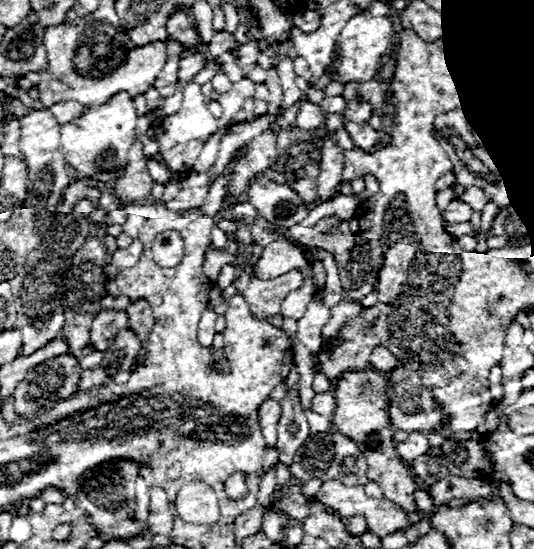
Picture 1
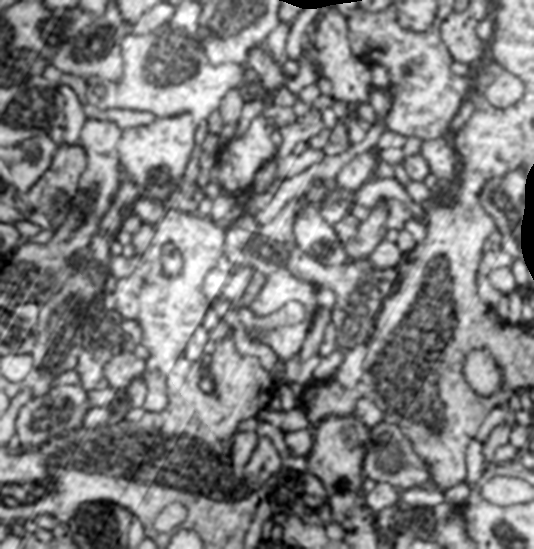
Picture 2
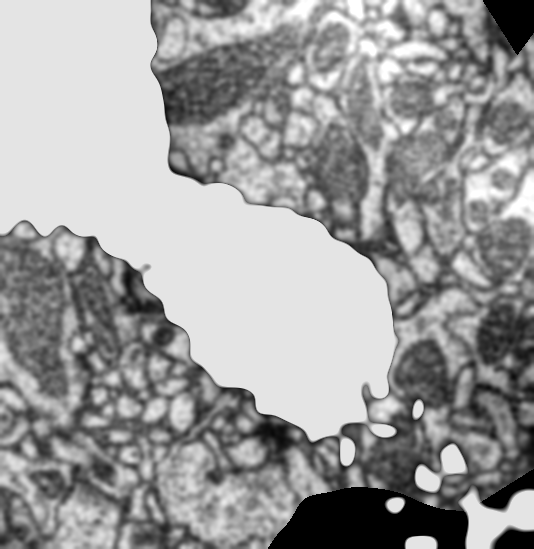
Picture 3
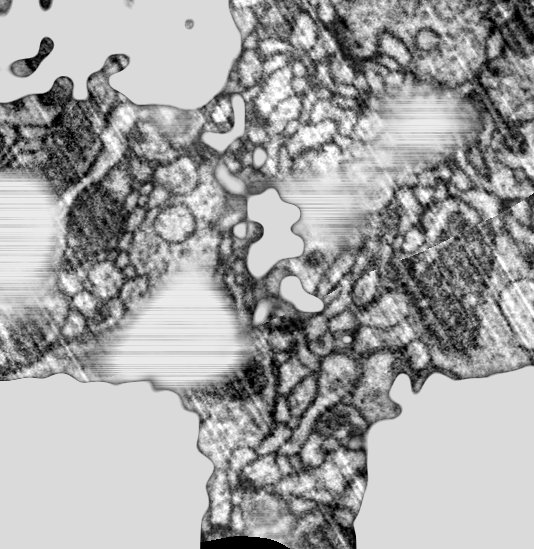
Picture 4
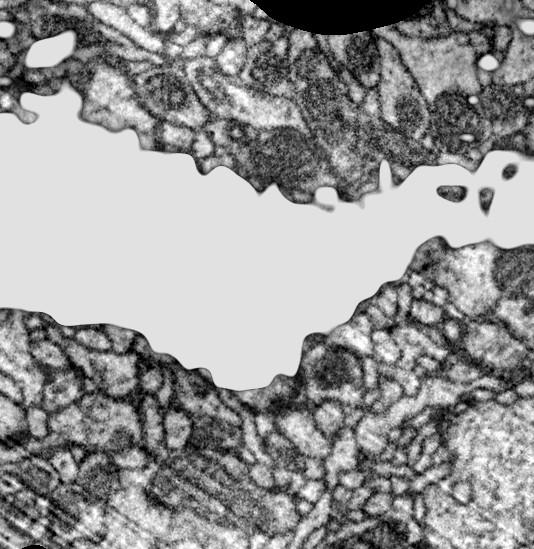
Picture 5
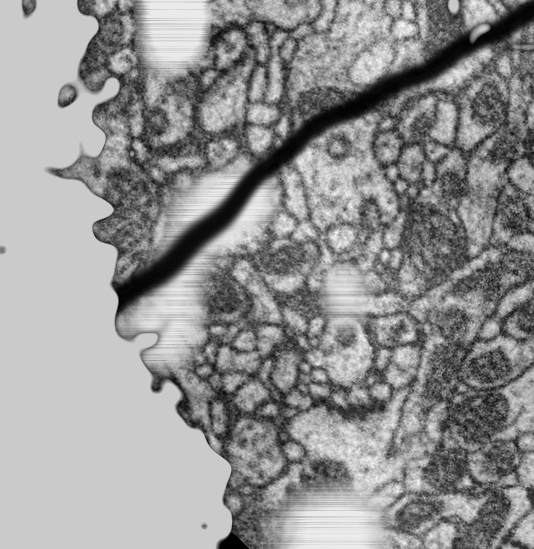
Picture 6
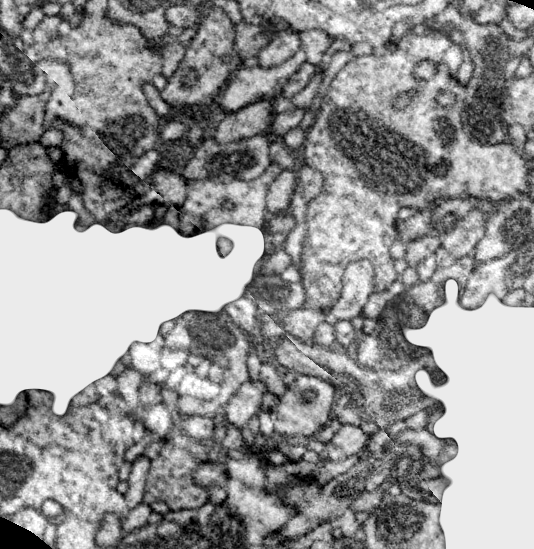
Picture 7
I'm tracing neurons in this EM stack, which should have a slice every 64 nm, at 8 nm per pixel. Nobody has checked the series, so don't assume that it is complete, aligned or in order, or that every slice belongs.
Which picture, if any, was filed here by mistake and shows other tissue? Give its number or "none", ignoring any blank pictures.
none

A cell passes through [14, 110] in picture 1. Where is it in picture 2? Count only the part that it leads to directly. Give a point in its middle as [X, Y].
[126, 120]

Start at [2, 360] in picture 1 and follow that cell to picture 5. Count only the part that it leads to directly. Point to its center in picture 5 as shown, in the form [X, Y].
[230, 60]

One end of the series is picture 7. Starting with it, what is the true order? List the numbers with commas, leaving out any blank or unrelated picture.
7, 6, 5, 4, 3, 2, 1

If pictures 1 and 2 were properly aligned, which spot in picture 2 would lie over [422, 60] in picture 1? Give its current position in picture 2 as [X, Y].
[489, 124]

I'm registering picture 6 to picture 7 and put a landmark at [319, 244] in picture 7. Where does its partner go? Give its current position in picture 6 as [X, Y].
[319, 190]

